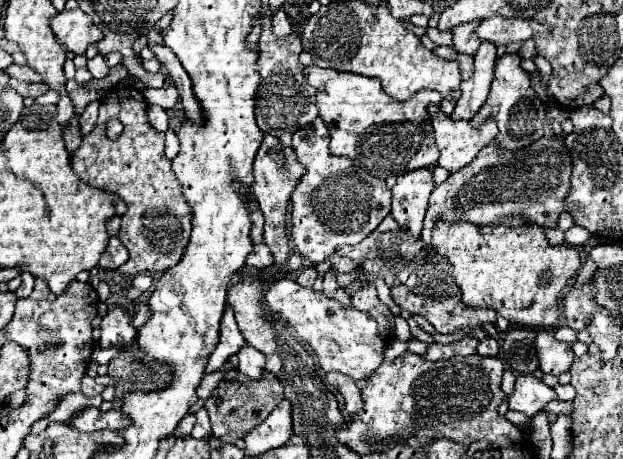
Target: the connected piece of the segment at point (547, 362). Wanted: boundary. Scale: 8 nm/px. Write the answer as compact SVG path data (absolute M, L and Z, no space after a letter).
M540 330L536 338L536 350L540 360L540 372L546 374L562 374L570 368L574 360L572 346L568 342L558 342L548 330Z

